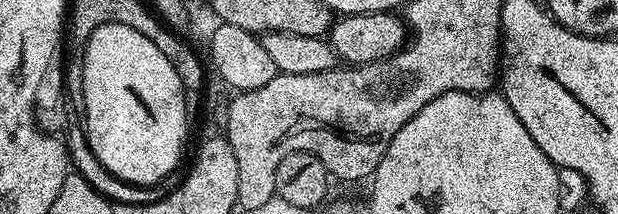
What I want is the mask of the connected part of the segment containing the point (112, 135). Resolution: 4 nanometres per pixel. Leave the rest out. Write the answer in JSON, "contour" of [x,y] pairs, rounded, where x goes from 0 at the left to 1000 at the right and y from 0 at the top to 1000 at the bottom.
{"contour":[[[178,89],[159,117],[134,224],[133,388],[134,495],[147,565],[144,701],[152,734],[173,752],[186,808],[212,827],[217,864],[231,846],[252,864],[291,785],[296,673],[303,659],[304,435],[296,416],[293,350],[286,350],[280,299],[228,145]]]}

